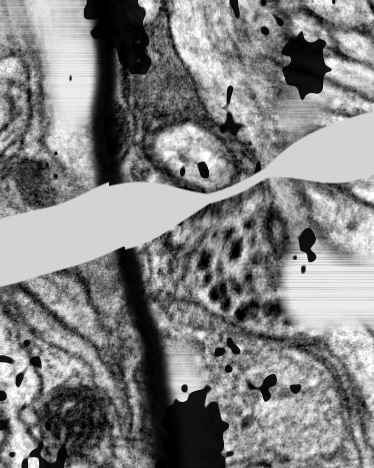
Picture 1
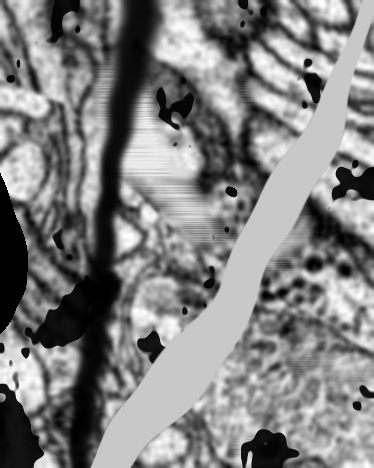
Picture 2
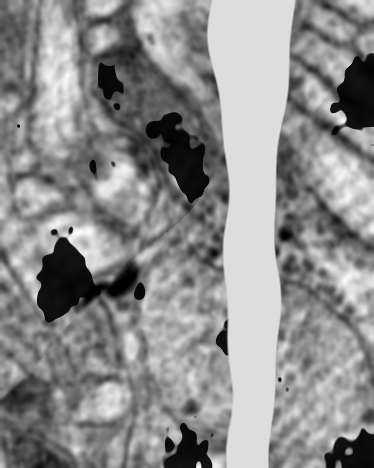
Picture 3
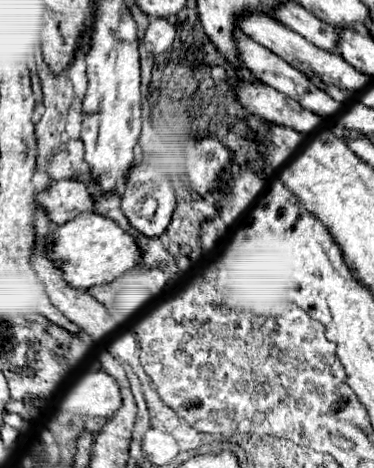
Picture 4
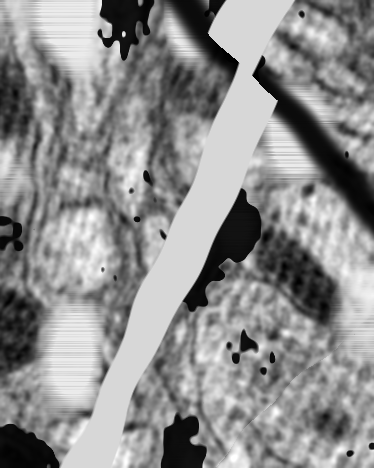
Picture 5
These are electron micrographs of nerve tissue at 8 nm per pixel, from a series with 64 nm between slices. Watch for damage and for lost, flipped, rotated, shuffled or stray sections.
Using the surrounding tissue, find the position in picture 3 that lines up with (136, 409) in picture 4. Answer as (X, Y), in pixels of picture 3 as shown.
(134, 412)

